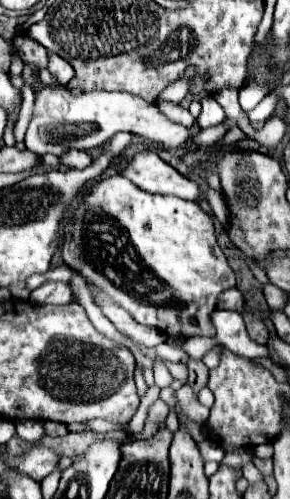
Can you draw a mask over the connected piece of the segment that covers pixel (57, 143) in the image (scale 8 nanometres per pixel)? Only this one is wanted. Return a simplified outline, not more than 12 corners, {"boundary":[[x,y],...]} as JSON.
{"boundary":[[36,91],[26,147],[38,155],[104,145],[116,131],[164,149],[186,127],[130,93]]}

